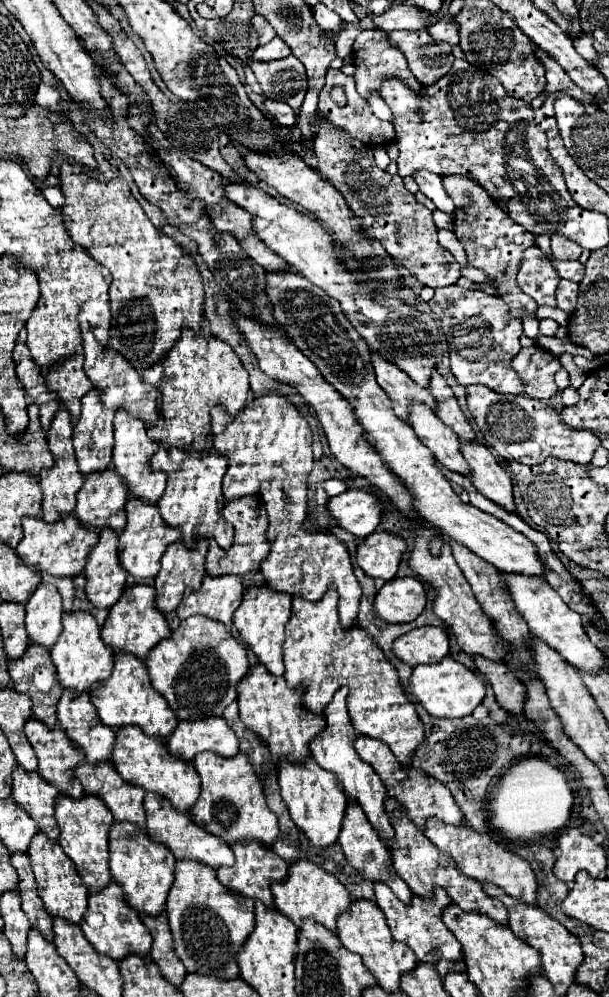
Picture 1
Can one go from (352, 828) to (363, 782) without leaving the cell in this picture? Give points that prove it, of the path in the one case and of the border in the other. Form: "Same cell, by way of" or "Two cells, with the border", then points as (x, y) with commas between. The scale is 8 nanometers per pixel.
Two cells, with the border (349, 801), (357, 802), (358, 806), (362, 807), (366, 818), (369, 819), (370, 826), (378, 833), (378, 838), (381, 838), (381, 841), (388, 846)

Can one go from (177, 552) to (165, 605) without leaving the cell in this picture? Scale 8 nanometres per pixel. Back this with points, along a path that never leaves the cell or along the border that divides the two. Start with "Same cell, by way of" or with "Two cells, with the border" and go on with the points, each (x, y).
Same cell, by way of (172, 603)

